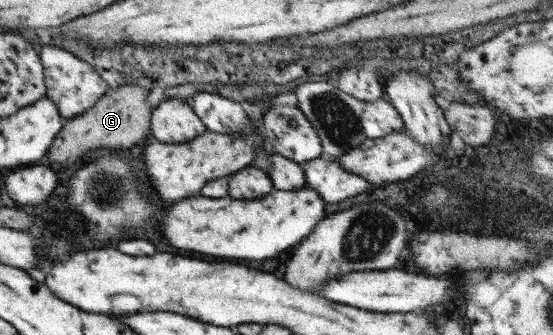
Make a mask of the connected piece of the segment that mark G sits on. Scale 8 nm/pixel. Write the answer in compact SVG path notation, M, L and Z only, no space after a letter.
M122 84L115 90L109 90L91 108L83 112L83 114L64 121L62 129L57 133L46 153L47 162L49 162L50 166L53 166L53 164L57 164L58 166L71 164L71 162L81 160L89 149L113 148L121 151L135 150L133 144L139 142L141 138L145 138L147 133L150 132L151 109L147 107L149 103L143 101L143 98L148 93L149 90L139 84Z

